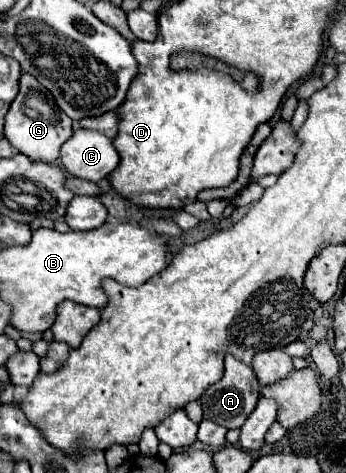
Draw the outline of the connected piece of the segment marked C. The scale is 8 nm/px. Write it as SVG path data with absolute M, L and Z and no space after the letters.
M76 128L72 138L60 150L64 170L88 182L100 182L120 162L112 140L94 130Z

